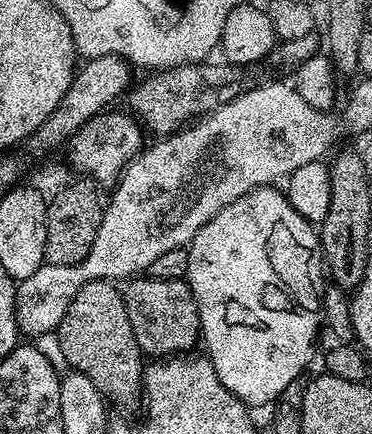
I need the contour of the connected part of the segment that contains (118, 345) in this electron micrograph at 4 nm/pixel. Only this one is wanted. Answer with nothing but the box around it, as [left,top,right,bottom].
[55,280,143,405]

